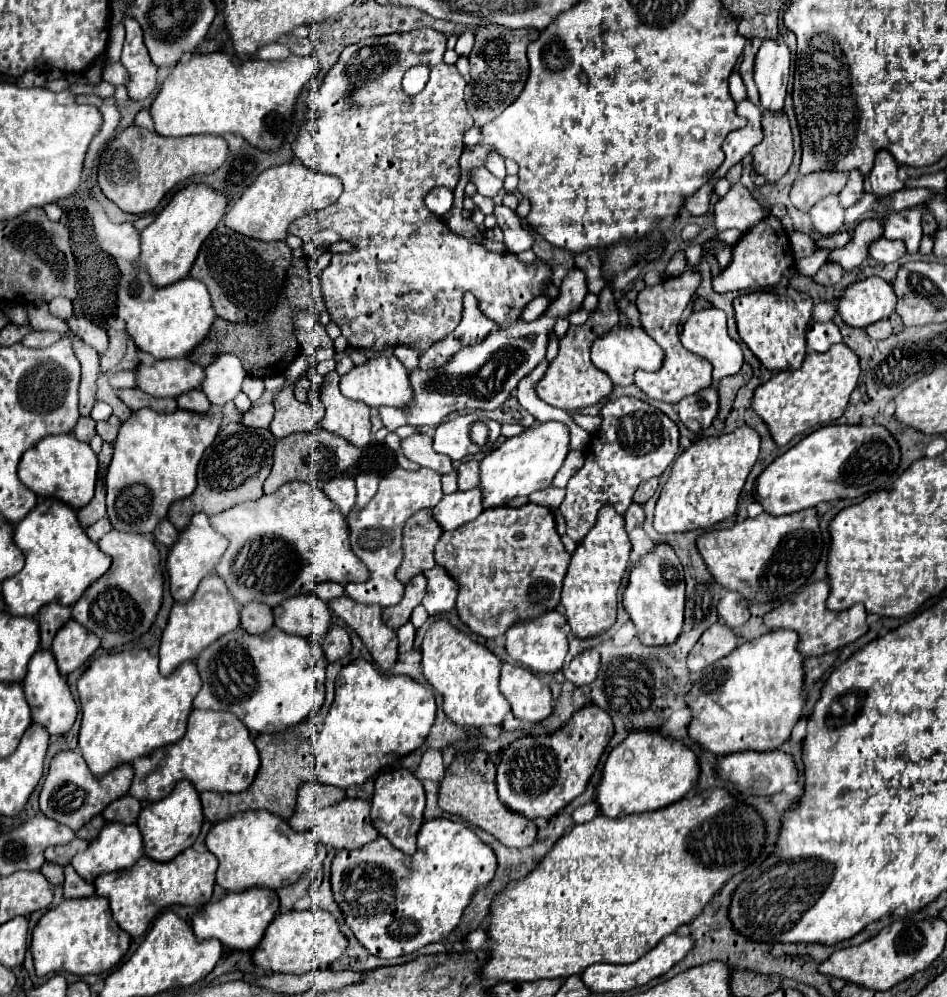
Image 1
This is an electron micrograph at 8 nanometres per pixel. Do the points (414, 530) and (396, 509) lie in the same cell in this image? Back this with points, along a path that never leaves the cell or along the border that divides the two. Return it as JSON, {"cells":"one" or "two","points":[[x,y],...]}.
{"cells":"two","points":[[405,585],[397,577],[398,568],[400,568],[403,562],[404,526],[415,513],[425,509],[432,509]]}

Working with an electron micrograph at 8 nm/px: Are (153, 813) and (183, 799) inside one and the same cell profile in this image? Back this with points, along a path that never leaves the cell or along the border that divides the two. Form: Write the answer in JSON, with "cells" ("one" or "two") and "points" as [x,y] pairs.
{"cells":"one","points":[[168,807]]}

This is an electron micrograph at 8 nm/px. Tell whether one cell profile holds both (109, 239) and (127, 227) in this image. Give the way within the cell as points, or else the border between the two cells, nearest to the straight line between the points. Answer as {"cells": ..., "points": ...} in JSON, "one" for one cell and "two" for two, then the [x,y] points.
{"cells":"one","points":[[119,237]]}

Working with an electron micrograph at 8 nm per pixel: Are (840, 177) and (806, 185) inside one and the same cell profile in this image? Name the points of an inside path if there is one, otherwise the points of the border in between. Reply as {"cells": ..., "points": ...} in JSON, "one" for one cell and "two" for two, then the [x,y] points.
{"cells":"one","points":[[823,179]]}

